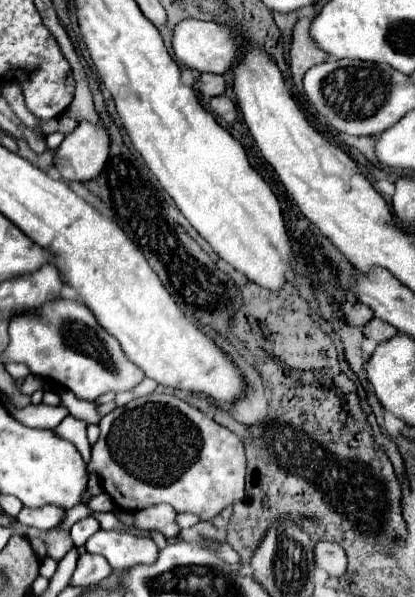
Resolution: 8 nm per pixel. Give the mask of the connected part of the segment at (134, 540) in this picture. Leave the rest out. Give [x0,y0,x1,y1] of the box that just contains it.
[86,530,158,570]

